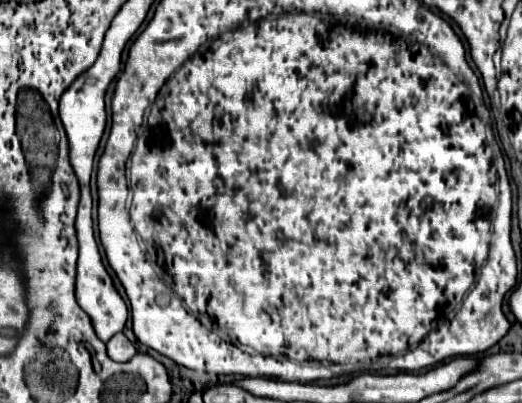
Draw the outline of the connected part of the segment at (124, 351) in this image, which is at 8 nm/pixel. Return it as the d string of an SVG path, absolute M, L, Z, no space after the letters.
M117 333L107 341L107 355L117 363L129 361L135 353L137 353L135 347L129 343L129 339L123 333Z

